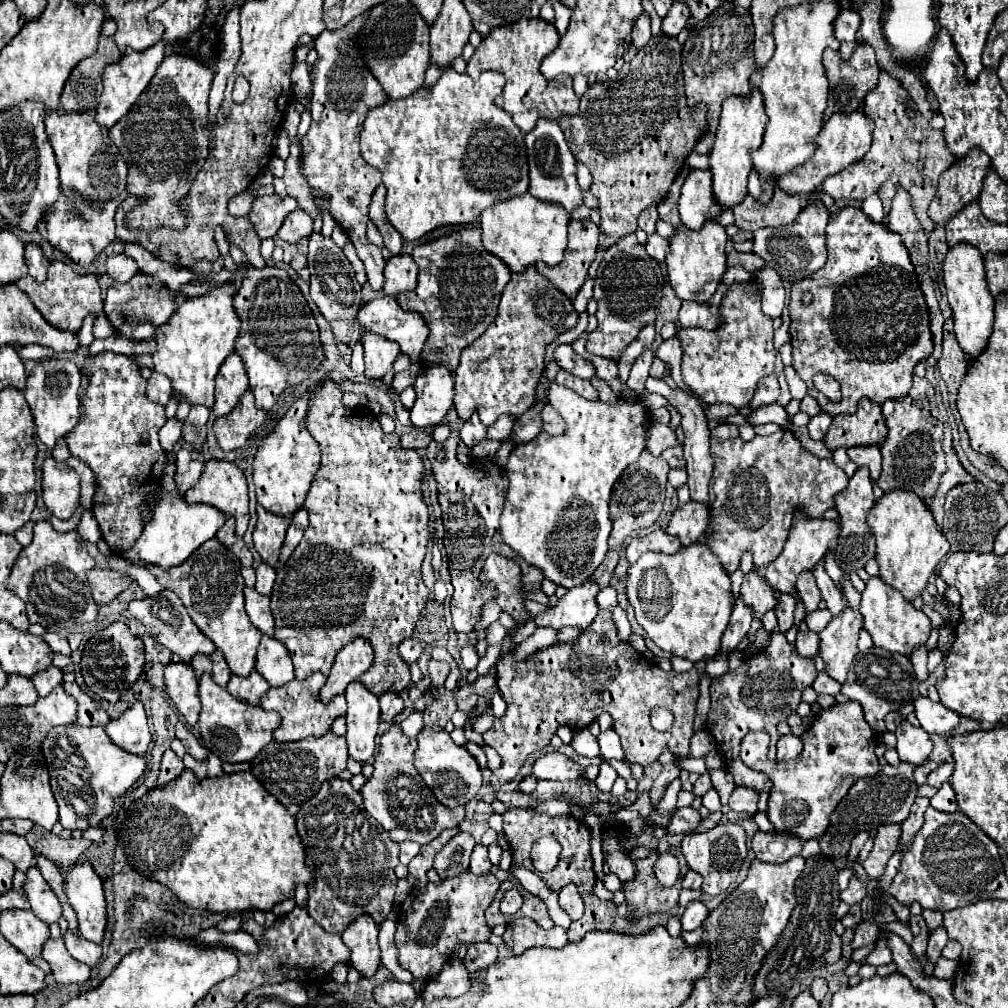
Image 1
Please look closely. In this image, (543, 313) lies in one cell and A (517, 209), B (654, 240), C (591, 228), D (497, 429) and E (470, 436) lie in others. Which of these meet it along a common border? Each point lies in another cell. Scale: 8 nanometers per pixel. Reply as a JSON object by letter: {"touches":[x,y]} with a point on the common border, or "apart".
{"A":{"touches":[524,270]},"B":"apart","C":{"touches":[551,283]},"D":{"touches":[500,416]},"E":{"touches":[477,416]}}

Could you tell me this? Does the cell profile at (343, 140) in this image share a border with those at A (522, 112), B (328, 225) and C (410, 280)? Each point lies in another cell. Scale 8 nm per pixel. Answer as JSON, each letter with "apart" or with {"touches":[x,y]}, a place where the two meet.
{"A":"apart","B":{"touches":[329,208]},"C":{"touches":[383,275]}}

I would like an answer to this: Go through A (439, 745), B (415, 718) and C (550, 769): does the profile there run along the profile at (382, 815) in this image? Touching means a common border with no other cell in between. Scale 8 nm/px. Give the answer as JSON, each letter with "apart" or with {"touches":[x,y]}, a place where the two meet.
{"A":{"touches":[426,784]},"B":{"touches":[405,733]},"C":"apart"}

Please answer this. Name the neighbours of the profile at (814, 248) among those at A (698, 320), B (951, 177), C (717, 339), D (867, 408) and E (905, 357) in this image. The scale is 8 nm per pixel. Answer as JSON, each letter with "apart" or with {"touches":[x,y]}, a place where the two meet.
{"A":"apart","B":"apart","C":"apart","D":"apart","E":{"touches":[825,250]}}

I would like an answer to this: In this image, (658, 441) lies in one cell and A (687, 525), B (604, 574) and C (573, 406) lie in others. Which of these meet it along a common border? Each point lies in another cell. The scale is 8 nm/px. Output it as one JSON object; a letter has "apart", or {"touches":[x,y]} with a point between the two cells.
{"A":"apart","B":{"touches":[652,453]},"C":{"touches":[648,437]}}

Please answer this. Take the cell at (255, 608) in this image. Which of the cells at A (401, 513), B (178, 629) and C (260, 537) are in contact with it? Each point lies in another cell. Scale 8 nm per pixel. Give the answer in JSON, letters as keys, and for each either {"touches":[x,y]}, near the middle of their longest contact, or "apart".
{"A":{"touches":[272,614]},"B":"apart","C":"apart"}

